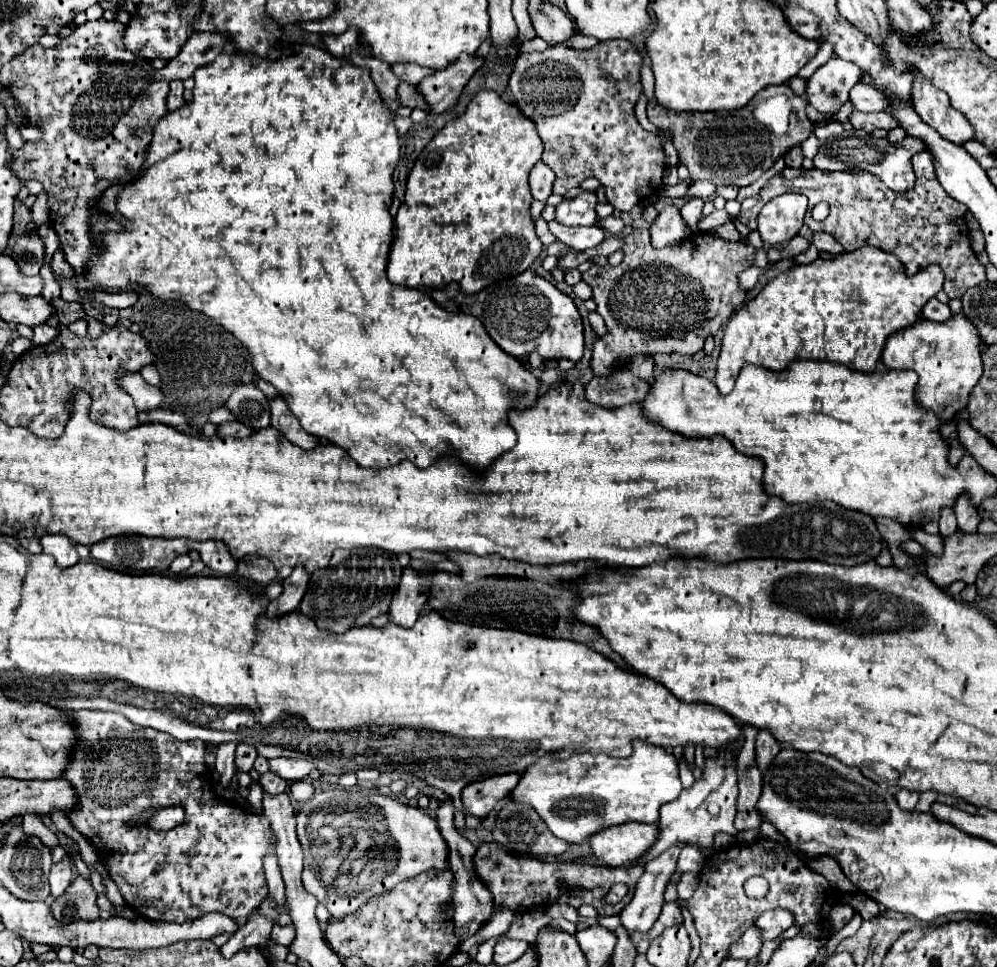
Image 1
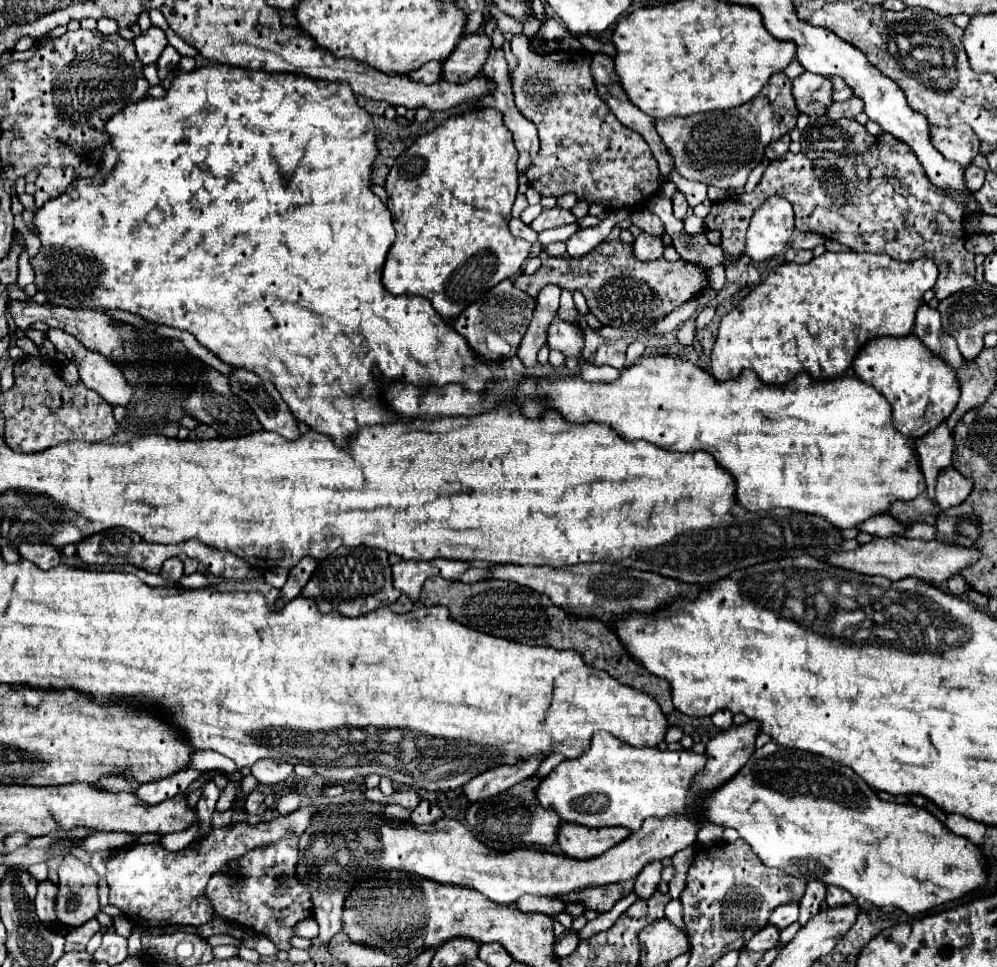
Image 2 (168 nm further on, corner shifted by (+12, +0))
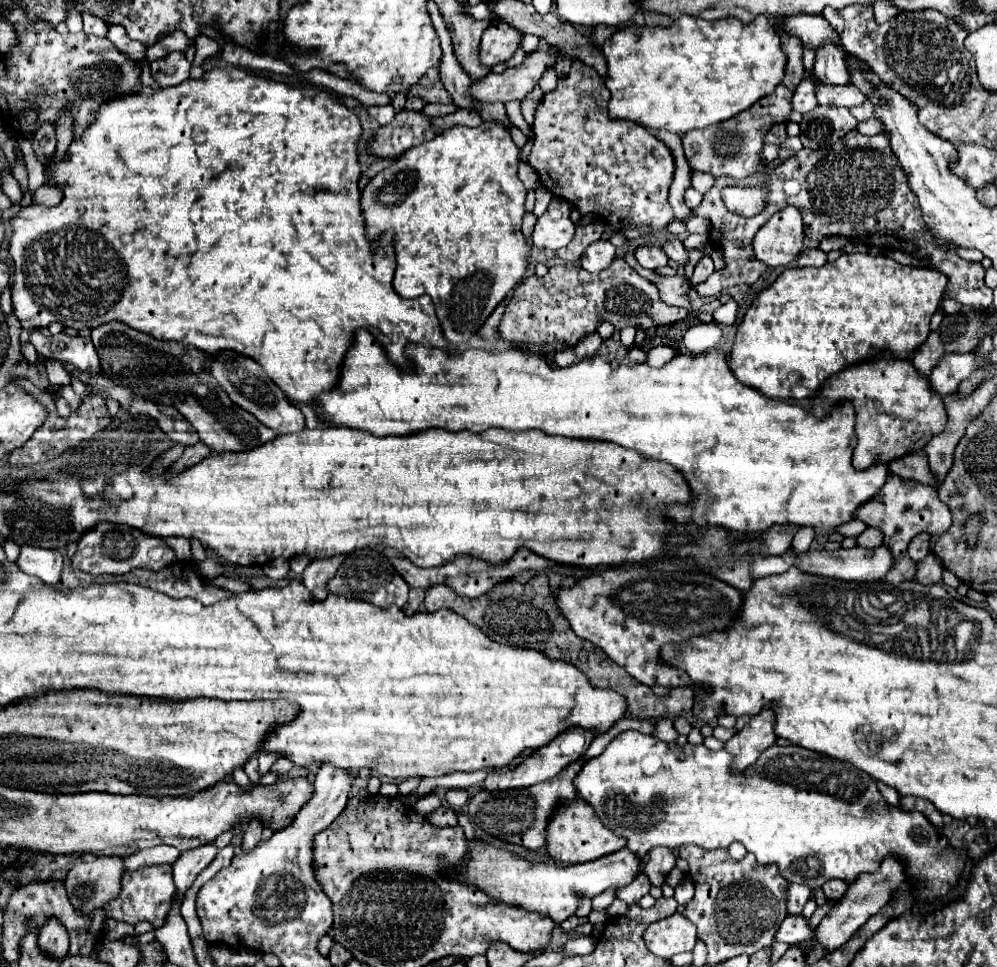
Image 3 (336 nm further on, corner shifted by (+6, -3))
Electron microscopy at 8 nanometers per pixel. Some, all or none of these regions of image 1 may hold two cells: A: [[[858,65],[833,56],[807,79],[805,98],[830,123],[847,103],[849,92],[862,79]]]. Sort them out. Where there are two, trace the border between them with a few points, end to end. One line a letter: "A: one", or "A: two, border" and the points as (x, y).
A: one

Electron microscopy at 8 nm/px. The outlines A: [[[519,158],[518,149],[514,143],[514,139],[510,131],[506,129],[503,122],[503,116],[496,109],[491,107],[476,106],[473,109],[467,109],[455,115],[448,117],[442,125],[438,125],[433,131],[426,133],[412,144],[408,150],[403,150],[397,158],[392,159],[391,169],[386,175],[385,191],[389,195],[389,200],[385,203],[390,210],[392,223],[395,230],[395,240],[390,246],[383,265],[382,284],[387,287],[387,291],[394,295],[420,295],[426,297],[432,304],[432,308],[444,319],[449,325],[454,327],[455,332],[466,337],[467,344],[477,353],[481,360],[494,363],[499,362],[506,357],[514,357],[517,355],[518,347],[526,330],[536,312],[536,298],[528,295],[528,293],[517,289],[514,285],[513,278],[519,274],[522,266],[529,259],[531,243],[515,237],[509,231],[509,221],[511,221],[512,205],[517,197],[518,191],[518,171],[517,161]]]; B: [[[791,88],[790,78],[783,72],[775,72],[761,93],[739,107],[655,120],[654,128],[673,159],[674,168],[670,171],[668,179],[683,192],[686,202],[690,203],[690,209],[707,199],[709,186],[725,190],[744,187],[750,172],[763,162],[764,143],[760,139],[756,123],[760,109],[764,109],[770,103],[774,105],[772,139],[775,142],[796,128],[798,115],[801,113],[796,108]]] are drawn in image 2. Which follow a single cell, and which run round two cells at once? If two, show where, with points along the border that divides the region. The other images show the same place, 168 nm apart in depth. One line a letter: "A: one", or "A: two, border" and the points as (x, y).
A: two, border (511, 279), (508, 277), (501, 280), (470, 302), (456, 316), (447, 320)
B: two, border (674, 166), (685, 178), (709, 185)

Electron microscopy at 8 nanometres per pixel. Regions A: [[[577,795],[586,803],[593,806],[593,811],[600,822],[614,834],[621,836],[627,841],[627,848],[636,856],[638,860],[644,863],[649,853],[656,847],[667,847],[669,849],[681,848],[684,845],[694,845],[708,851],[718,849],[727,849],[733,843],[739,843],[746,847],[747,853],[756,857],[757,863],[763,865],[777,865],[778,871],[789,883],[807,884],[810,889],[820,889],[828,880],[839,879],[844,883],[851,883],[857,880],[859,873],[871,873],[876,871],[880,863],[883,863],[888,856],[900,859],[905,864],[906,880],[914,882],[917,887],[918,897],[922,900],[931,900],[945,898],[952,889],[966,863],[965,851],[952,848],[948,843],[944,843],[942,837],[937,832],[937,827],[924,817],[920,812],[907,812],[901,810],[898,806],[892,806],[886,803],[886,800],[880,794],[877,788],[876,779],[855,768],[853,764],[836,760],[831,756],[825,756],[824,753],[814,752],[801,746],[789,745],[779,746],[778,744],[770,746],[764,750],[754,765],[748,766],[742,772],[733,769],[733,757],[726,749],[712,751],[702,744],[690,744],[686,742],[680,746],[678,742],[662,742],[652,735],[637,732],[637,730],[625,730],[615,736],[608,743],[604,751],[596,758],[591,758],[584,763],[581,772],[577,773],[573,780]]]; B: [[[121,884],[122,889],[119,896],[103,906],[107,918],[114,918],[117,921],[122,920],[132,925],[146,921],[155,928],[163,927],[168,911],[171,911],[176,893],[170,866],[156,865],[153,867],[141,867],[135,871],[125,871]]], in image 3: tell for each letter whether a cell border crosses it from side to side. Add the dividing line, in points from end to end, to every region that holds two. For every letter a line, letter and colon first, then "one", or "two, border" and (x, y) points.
A: one
B: one

